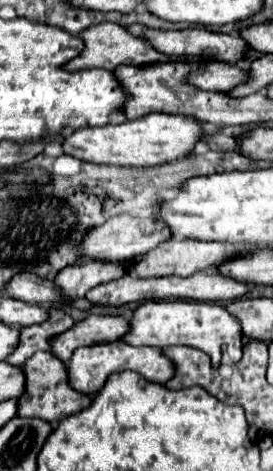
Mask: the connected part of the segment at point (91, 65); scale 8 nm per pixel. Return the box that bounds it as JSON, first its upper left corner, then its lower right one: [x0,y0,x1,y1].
[63,23,171,71]

